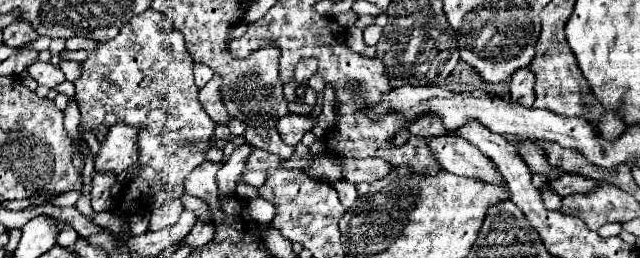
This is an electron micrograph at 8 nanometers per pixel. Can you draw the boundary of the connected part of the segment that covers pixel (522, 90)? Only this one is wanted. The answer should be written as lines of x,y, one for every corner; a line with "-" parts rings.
528,67
518,69
510,79
510,99
518,105
534,105
534,73

